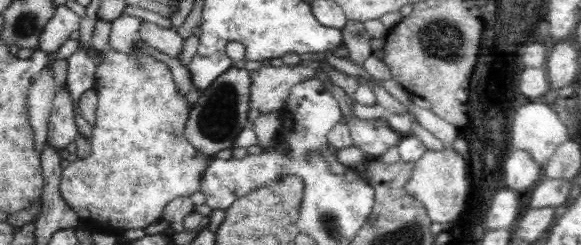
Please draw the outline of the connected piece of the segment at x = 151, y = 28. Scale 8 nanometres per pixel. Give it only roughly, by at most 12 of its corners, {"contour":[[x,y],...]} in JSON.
{"contour":[[142,20],[139,39],[178,59],[183,39],[172,29]]}

